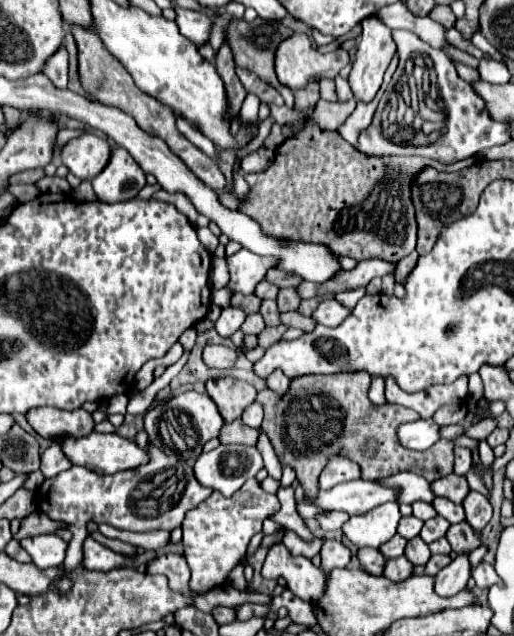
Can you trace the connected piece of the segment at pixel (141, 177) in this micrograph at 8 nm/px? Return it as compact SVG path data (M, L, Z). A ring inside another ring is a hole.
M113 147L111 161L91 183L103 203L131 201L145 187L145 173L123 147Z

